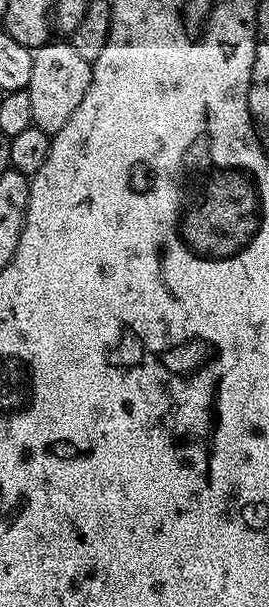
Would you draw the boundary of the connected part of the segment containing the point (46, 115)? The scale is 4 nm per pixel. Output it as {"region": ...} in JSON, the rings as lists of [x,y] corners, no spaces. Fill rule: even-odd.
{"region":[[[53,40],[47,46],[40,47],[33,53],[34,69],[30,71],[30,84],[28,95],[30,96],[30,112],[32,113],[32,125],[42,128],[47,134],[57,134],[74,116],[74,108],[82,104],[82,96],[86,96],[86,90],[90,88],[92,79],[92,63],[82,60],[78,52],[74,52],[71,41]]]}

